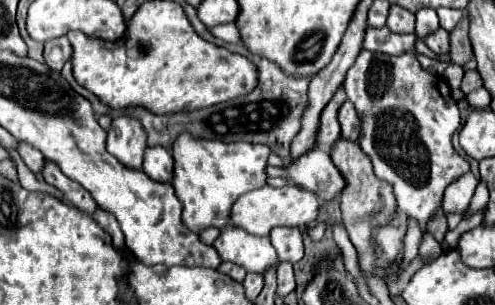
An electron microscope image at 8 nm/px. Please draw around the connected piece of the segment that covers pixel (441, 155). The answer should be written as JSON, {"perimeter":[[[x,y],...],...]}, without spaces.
{"perimeter":[[[363,49],[353,67],[347,71],[343,89],[347,93],[347,99],[355,105],[357,117],[361,121],[361,133],[357,143],[371,159],[375,175],[393,187],[399,211],[415,217],[421,223],[423,231],[427,231],[427,221],[441,205],[445,187],[455,177],[469,171],[469,163],[459,157],[451,145],[451,135],[459,129],[461,117],[457,103],[451,99],[451,89],[447,81],[439,75],[435,77],[425,71],[417,61],[415,51],[391,57]]]}

